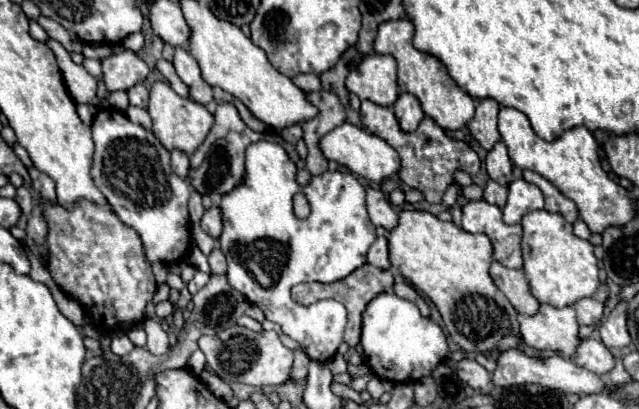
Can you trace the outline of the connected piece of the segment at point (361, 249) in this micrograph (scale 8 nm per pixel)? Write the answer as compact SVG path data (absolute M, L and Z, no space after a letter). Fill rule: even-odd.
M254 142L246 148L246 176L230 194L222 196L224 230L220 236L220 248L228 260L228 282L240 290L252 304L256 304L264 316L278 322L282 330L294 338L312 362L328 362L338 346L344 342L346 308L336 300L322 300L312 306L300 306L290 298L290 290L300 282L336 282L352 274L366 264L368 248L376 240L374 224L366 212L366 188L350 172L324 172L312 176L310 184L300 186L296 182L296 164L288 158L286 150L274 142ZM302 192L310 204L310 216L298 220L292 208L294 194Z

